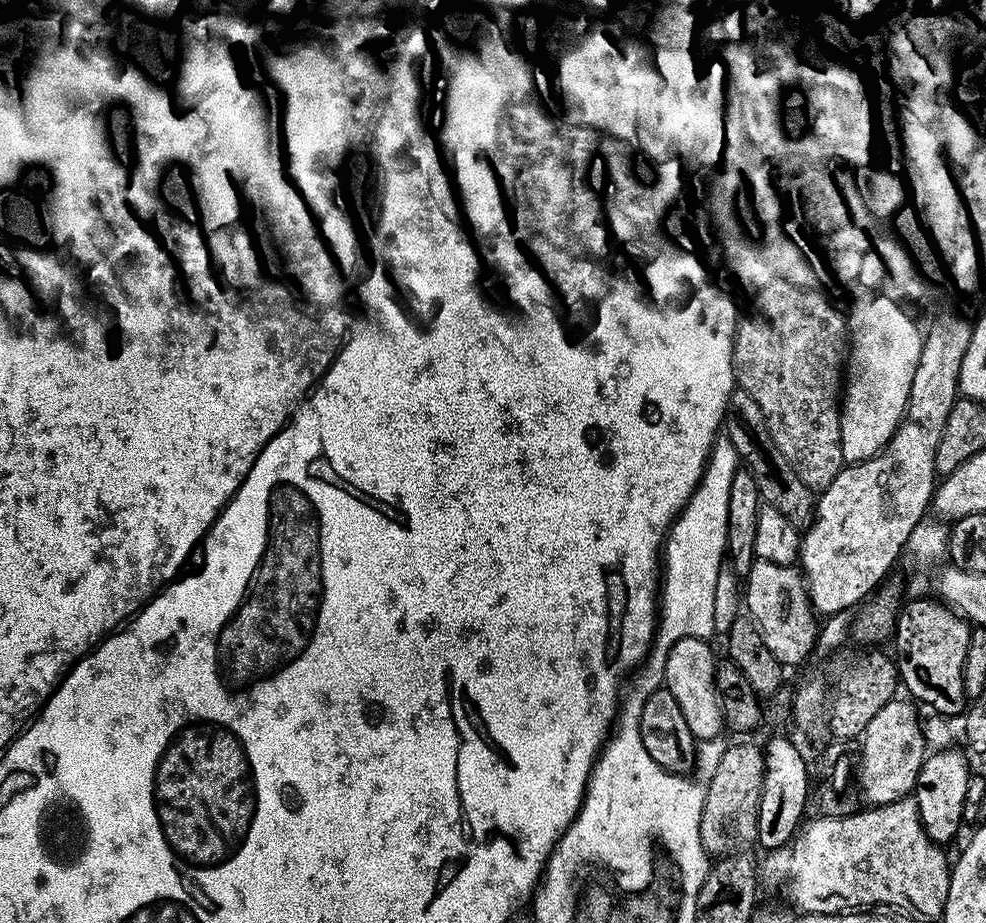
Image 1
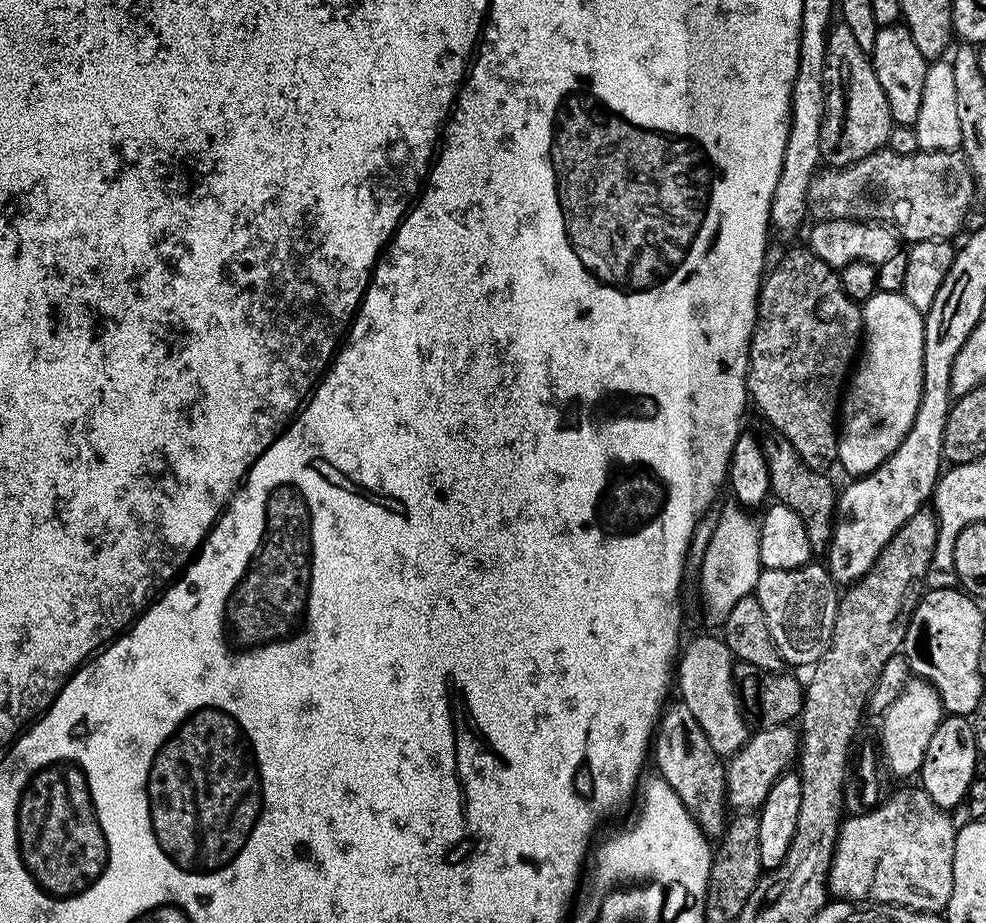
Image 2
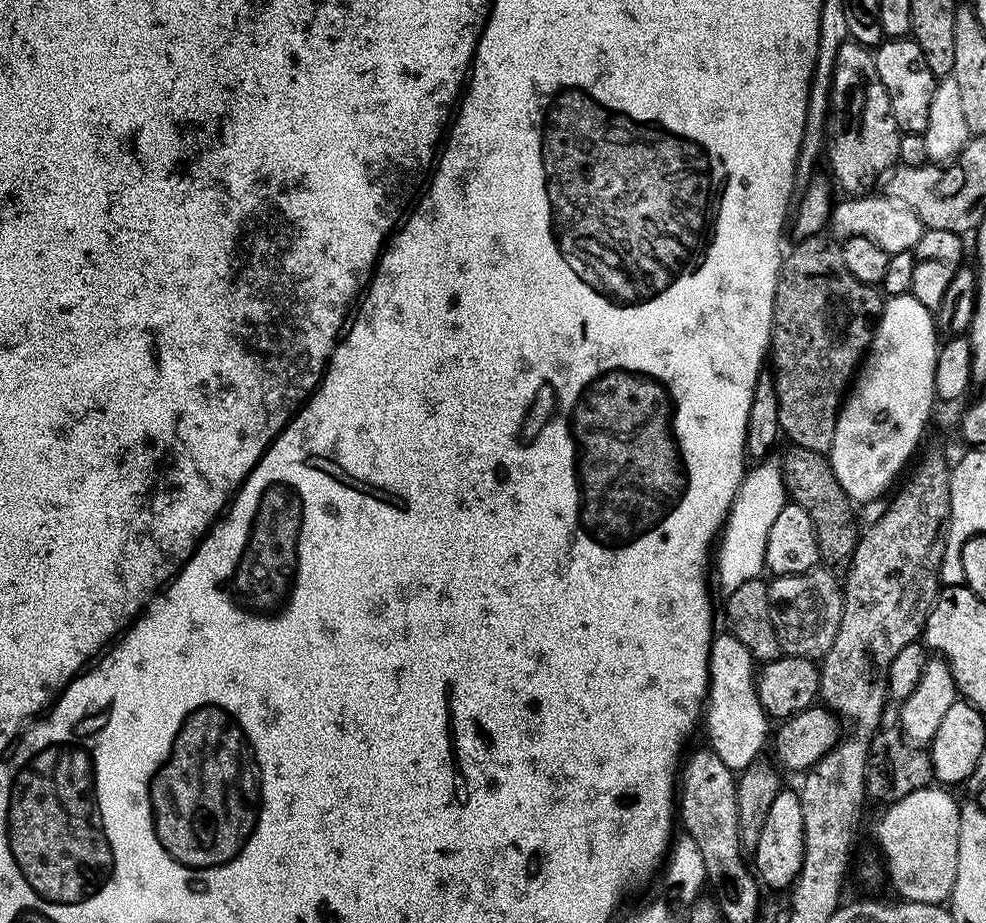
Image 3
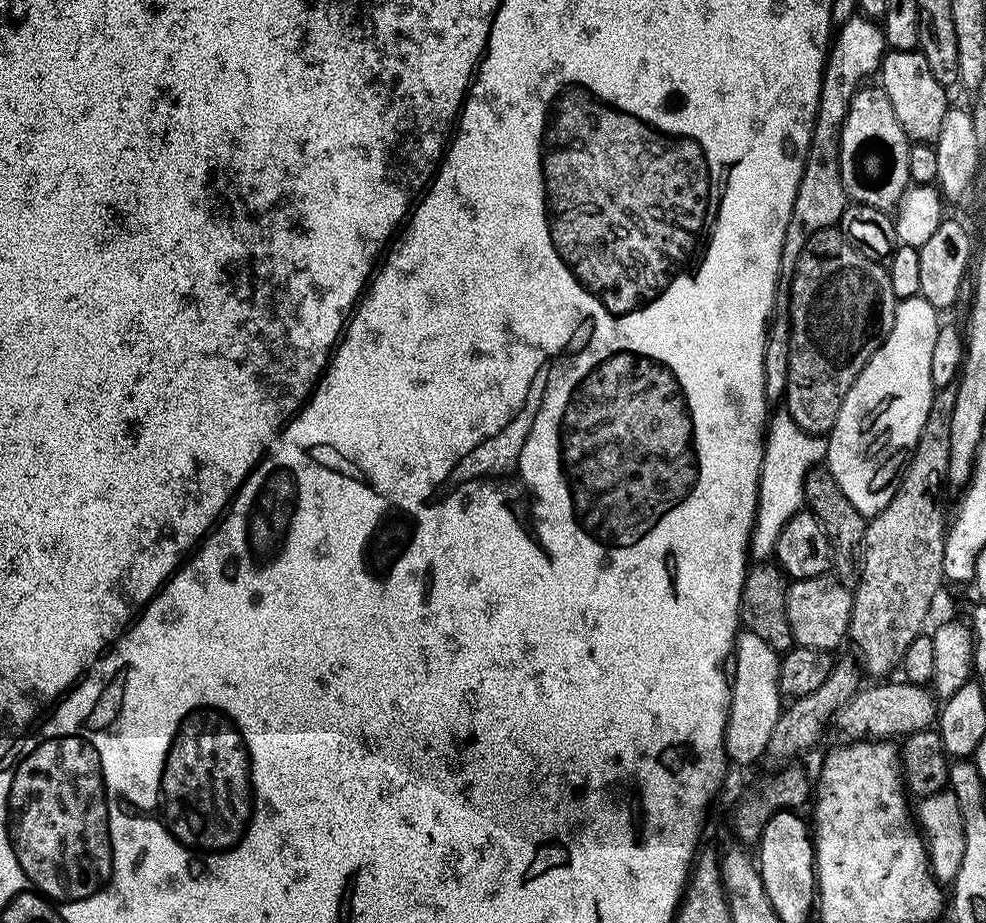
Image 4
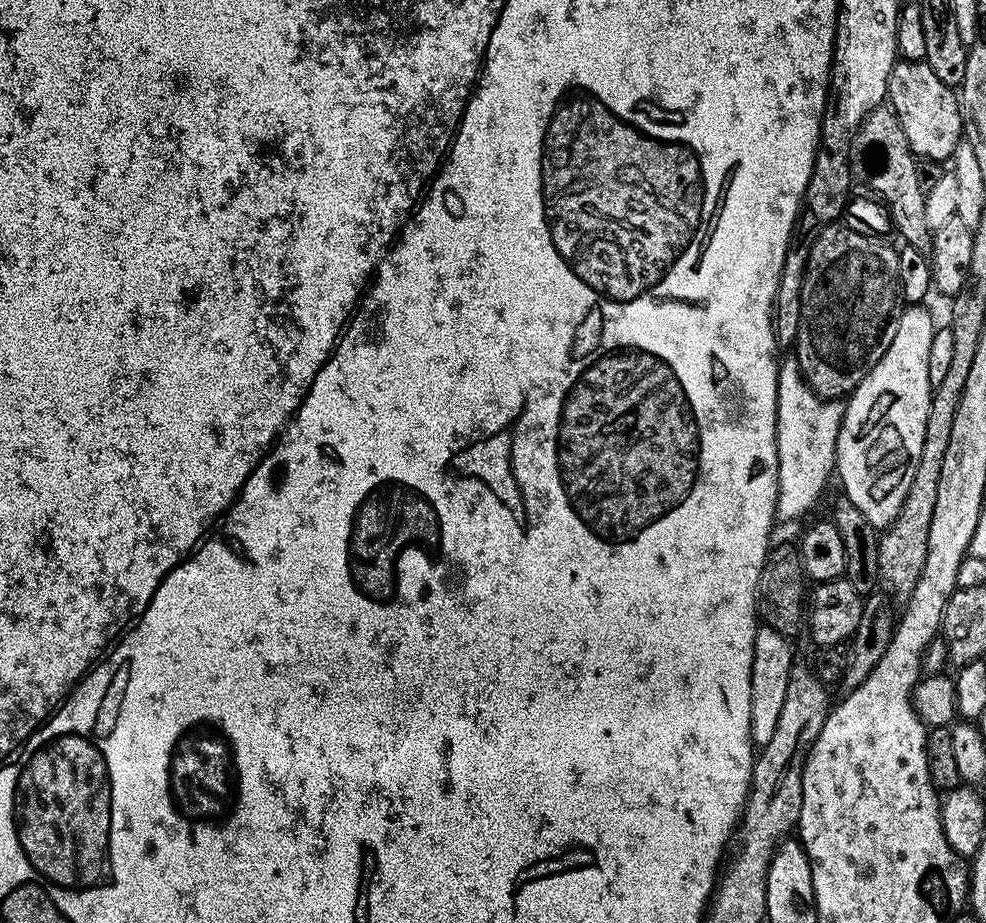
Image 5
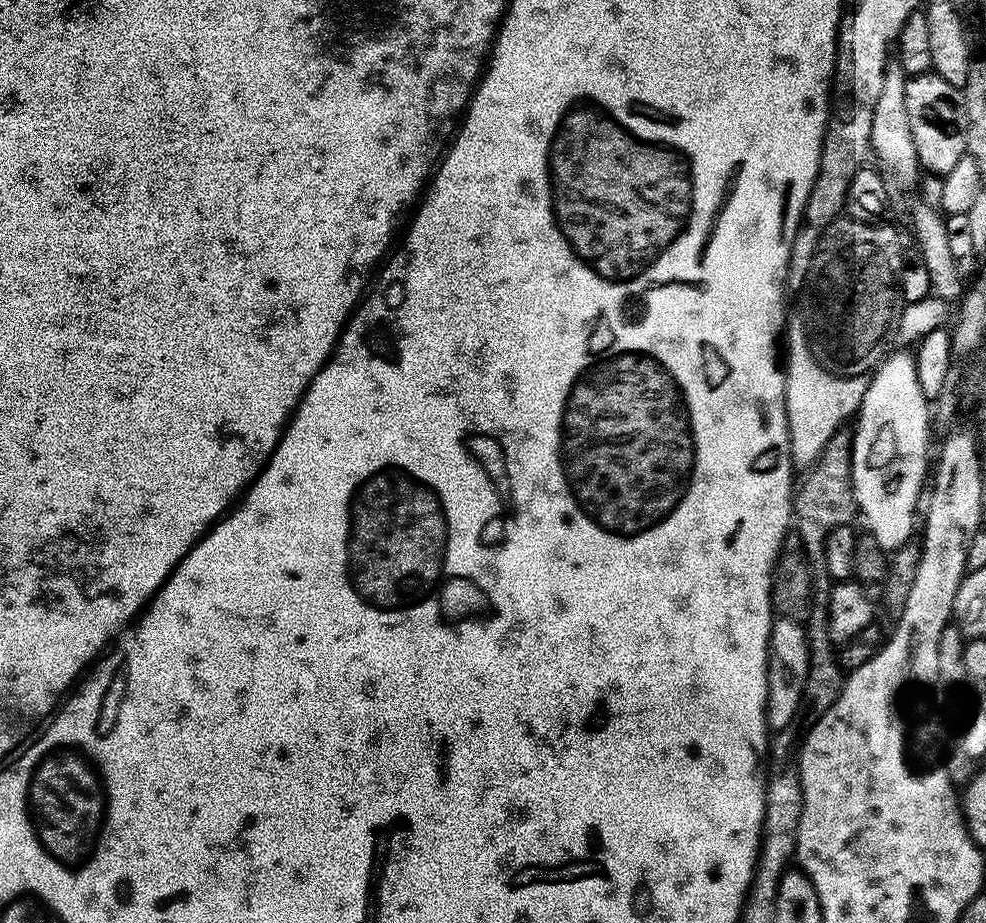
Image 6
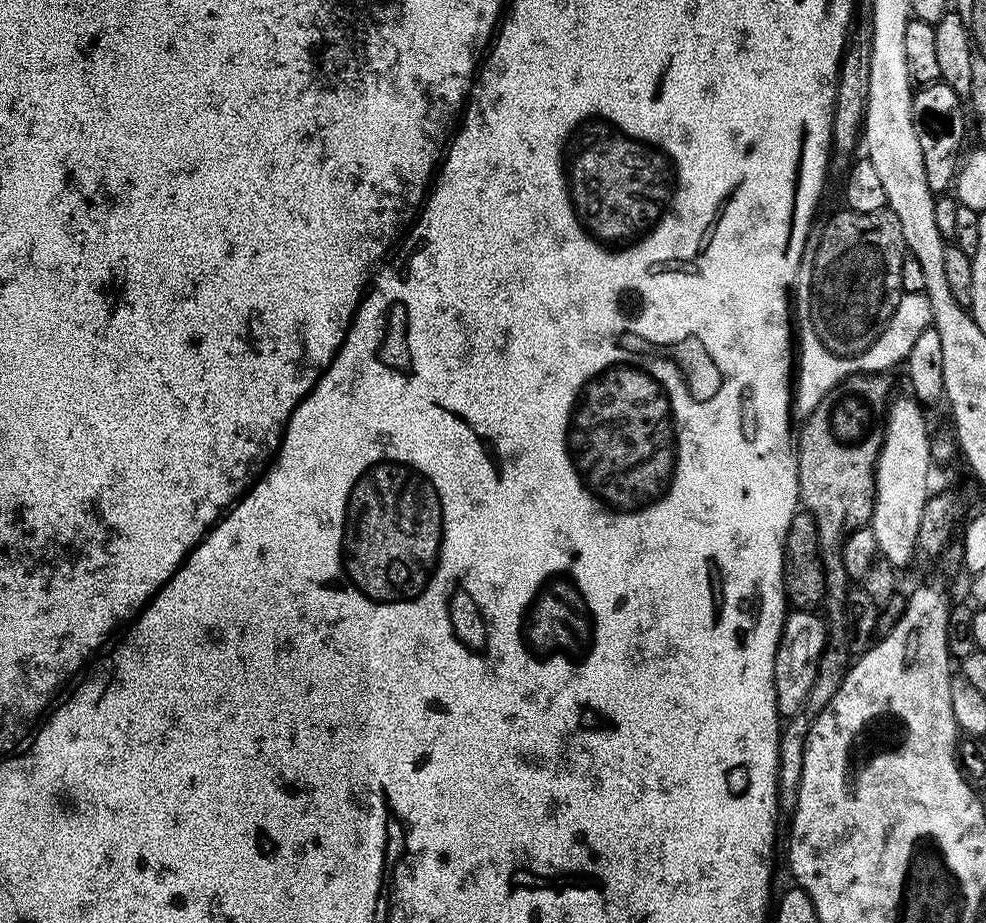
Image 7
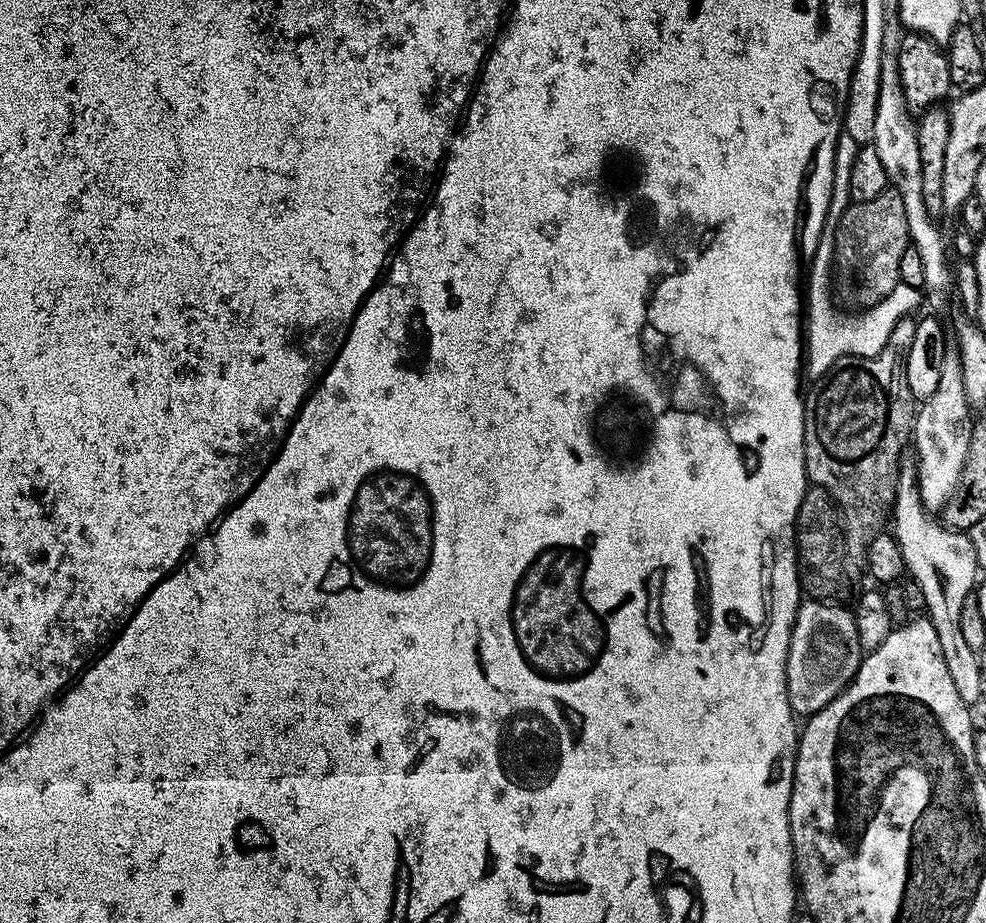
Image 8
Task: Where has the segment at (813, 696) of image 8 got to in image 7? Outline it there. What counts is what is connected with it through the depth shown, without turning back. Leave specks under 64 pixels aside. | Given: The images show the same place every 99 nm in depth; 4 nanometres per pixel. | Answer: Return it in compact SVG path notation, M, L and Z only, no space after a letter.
M792 610L785 615L774 662L776 705L781 717L791 718L804 709L808 691L816 680L816 667L828 646L828 625L812 610Z

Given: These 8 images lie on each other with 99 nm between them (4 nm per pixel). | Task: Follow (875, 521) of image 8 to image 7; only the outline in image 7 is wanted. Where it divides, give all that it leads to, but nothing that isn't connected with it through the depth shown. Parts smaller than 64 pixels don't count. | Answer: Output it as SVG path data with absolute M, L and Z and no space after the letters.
M856 374L844 381L835 392L831 393L806 418L804 429L798 432L798 482L800 483L800 504L803 511L812 515L816 523L816 543L818 545L818 559L824 567L824 581L826 582L825 598L822 605L823 615L828 625L828 646L816 667L816 680L808 691L804 709L791 717L783 725L780 733L780 765L778 778L780 779L780 811L790 814L798 806L798 790L802 778L802 762L804 761L804 747L806 738L810 734L810 726L822 714L822 710L838 694L842 682L846 678L850 667L850 649L848 633L846 631L846 605L850 591L850 577L846 570L846 562L842 560L842 548L846 538L854 530L865 527L871 521L874 502L876 501L876 463L880 447L884 441L884 426L890 407L890 397L893 395L892 384L884 374Z

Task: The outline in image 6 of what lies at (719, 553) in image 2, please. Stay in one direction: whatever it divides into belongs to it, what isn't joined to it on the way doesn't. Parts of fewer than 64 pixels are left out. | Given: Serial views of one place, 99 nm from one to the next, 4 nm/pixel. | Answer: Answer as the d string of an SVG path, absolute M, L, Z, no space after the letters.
M802 330L790 332L786 336L786 344L788 340L788 364L786 360L786 375L784 377L784 401L788 411L790 454L792 455L793 465L797 469L808 470L824 453L832 435L845 427L844 420L851 421L859 412L862 398L866 398L869 377L867 375L838 376L835 372L827 372L823 364L819 364L813 358L812 351L808 349L808 335Z

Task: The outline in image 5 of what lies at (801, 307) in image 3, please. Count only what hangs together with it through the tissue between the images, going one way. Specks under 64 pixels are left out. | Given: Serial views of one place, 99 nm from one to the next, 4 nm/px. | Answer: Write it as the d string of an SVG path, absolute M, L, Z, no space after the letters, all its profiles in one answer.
M837 222L826 225L818 234L816 241L812 243L810 258L806 266L806 274L802 282L802 294L800 295L802 318L798 322L794 358L800 364L800 372L804 376L805 382L820 396L824 397L825 400L840 400L845 394L852 393L862 382L862 378L866 378L868 371L880 361L882 354L886 354L886 350L890 350L890 342L894 342L894 333L898 331L898 322L900 321L900 313L902 311L900 283L898 282L898 258L900 254L895 247L892 249L887 244L888 242L887 239L879 236L867 236L864 232L849 228L847 223Z

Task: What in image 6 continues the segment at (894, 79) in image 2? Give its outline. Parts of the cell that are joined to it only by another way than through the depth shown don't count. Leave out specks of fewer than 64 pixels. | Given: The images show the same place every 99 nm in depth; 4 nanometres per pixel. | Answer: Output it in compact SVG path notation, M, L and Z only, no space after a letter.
M923 72L920 76L909 76L906 79L906 115L910 117L910 138L914 142L914 150L920 159L920 167L925 173L946 177L968 150L968 119L964 105L964 93L959 88L950 86L946 78L937 76L935 72Z

